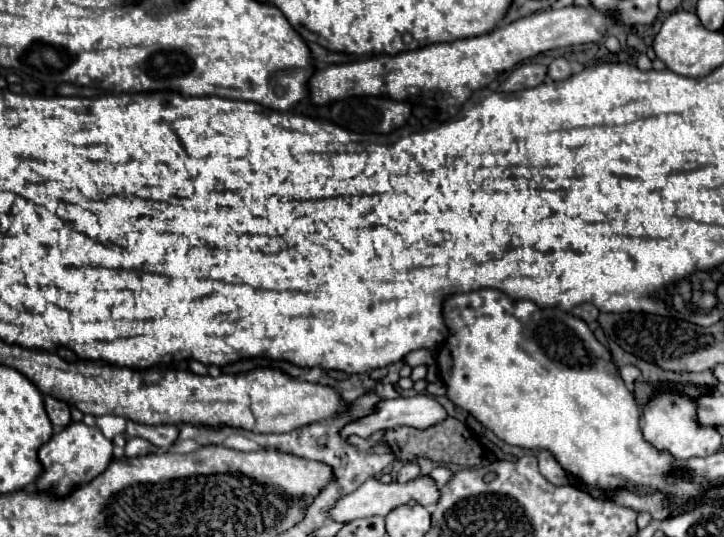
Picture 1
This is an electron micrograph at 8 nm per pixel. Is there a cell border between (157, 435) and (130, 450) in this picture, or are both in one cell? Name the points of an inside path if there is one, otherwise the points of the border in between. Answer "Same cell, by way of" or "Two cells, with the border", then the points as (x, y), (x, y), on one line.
Two cells, with the border (126, 439), (136, 437), (144, 438), (145, 440), (151, 442), (151, 444), (158, 446), (158, 449), (160, 451)

